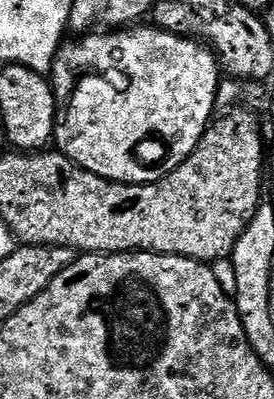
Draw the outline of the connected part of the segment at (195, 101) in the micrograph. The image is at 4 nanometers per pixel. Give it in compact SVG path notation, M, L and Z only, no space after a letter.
M140 28L93 31L61 44L50 74L56 95L55 148L78 167L120 185L153 185L196 150L213 120L222 78L220 62L209 46L164 29Z

